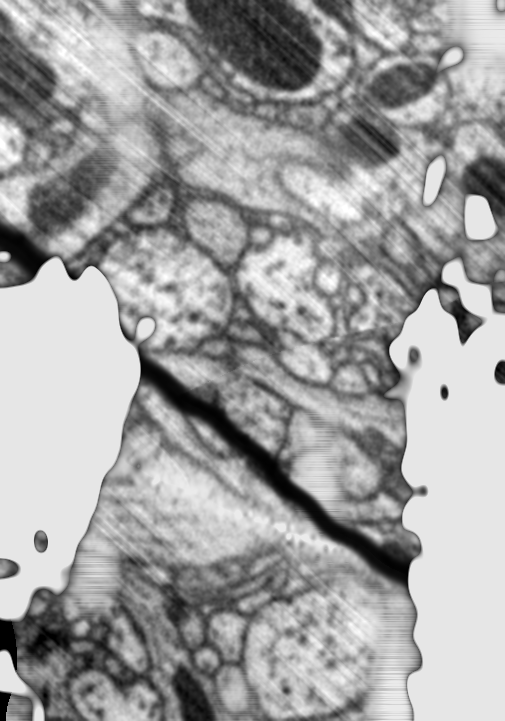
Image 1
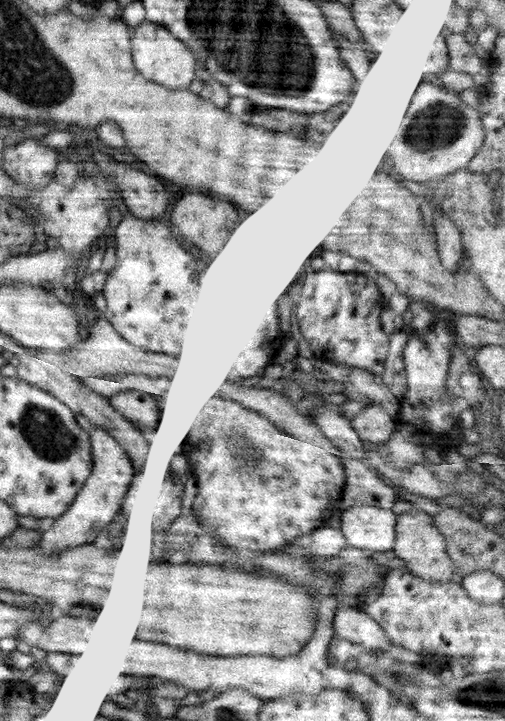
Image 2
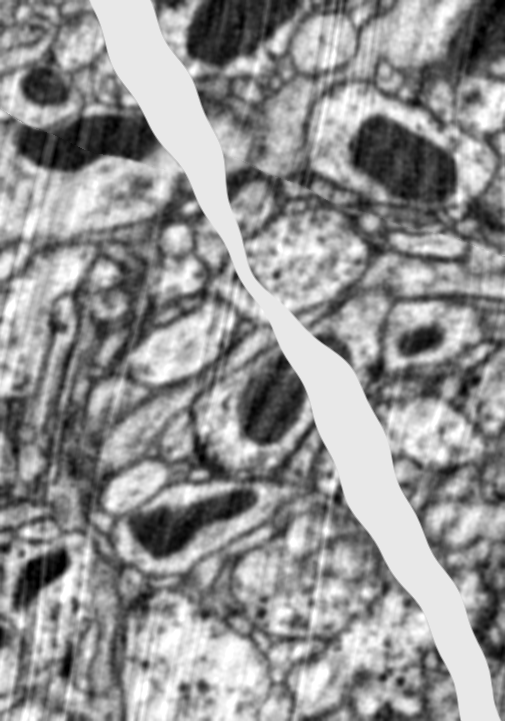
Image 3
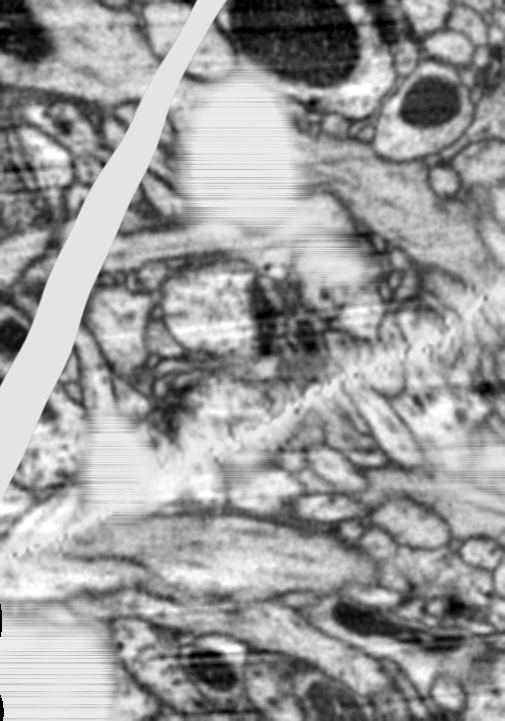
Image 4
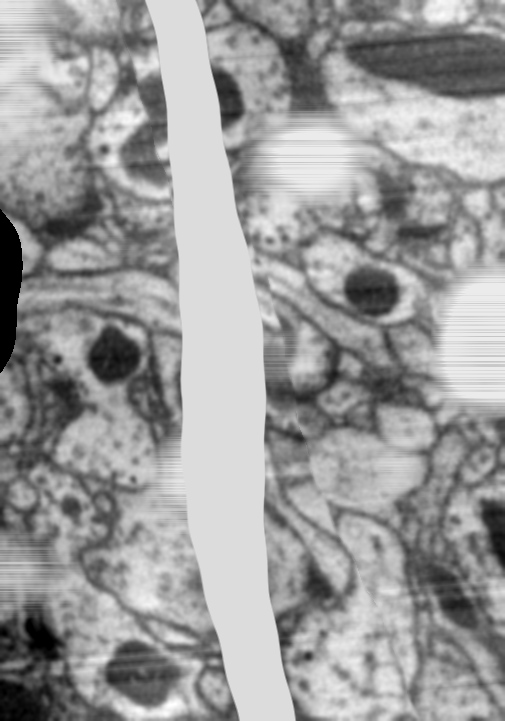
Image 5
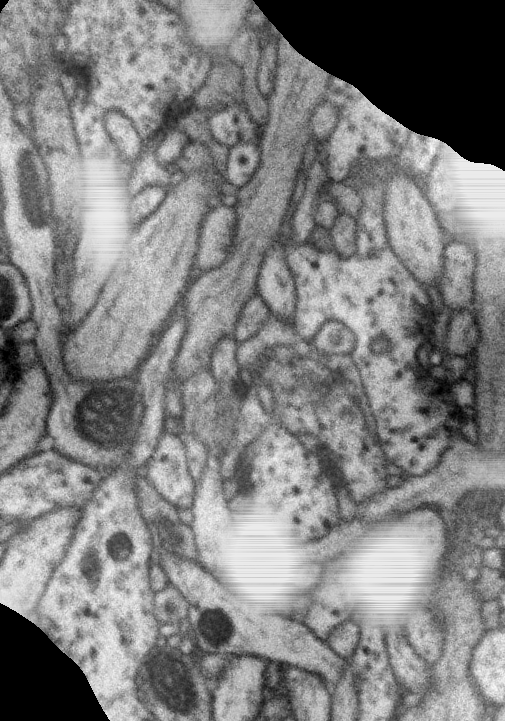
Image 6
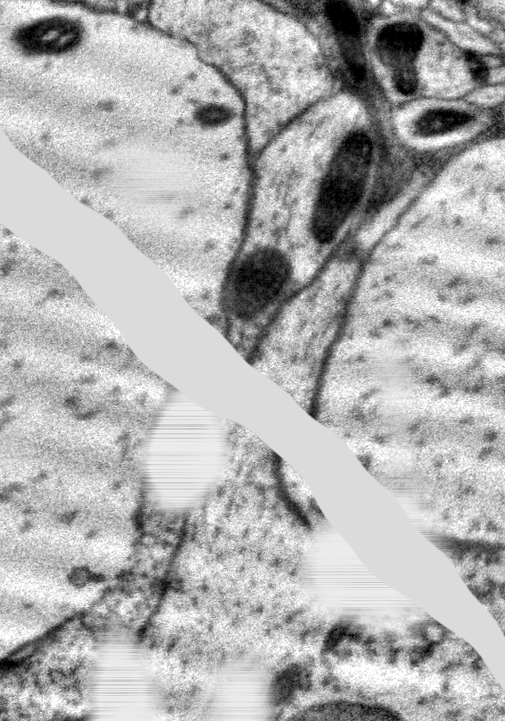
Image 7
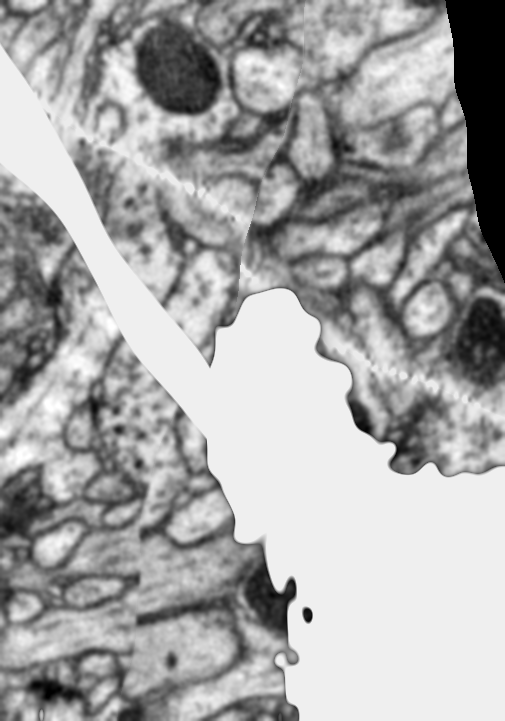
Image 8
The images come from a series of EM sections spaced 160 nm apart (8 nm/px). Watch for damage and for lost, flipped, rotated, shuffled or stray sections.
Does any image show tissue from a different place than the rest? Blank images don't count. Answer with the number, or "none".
7

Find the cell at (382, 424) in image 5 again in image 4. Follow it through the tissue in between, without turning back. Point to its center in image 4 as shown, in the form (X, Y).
(322, 460)

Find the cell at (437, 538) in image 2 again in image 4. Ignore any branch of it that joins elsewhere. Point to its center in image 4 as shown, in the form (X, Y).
(413, 526)

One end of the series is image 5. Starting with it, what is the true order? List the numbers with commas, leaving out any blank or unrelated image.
5, 3, 1, 2, 4, 6, 8

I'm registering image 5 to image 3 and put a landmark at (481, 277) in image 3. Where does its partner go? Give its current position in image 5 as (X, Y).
(70, 296)

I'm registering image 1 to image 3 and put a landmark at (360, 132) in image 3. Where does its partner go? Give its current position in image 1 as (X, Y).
(130, 153)

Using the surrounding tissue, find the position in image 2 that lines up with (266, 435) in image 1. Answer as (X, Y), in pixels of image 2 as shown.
(326, 487)

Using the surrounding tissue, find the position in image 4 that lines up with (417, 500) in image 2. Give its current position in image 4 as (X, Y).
(399, 452)

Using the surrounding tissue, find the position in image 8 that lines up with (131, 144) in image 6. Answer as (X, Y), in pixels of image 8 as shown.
(86, 707)

